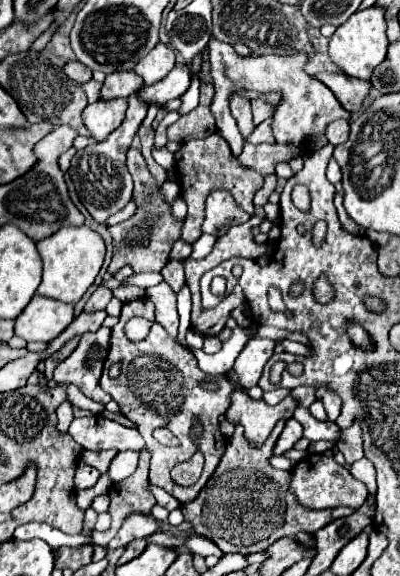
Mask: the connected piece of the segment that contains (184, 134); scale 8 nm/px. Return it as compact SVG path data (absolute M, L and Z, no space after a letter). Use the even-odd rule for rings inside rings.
M203 83L199 105L191 113L179 117L179 121L175 121L173 125L168 127L167 137L170 141L185 144L191 139L203 139L203 137L215 133L215 119L209 111L214 94L213 85Z

